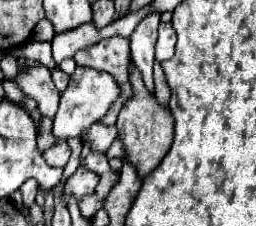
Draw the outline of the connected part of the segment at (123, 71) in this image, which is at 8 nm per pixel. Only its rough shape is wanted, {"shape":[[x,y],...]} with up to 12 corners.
{"shape":[[100,40],[76,52],[76,66],[108,72],[124,94],[100,120],[116,124],[120,108],[132,96],[128,82],[128,40]]}

